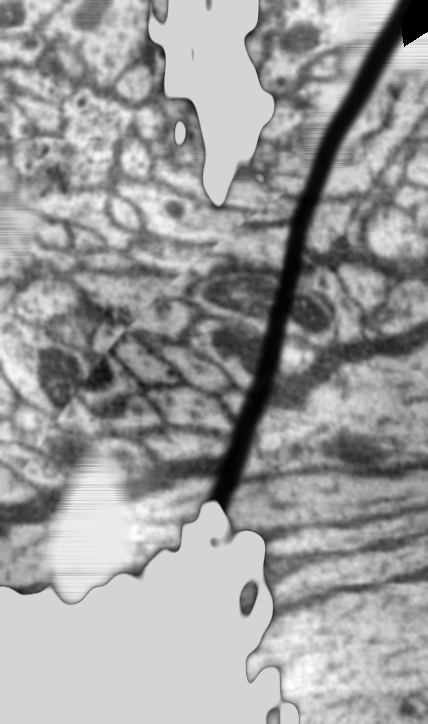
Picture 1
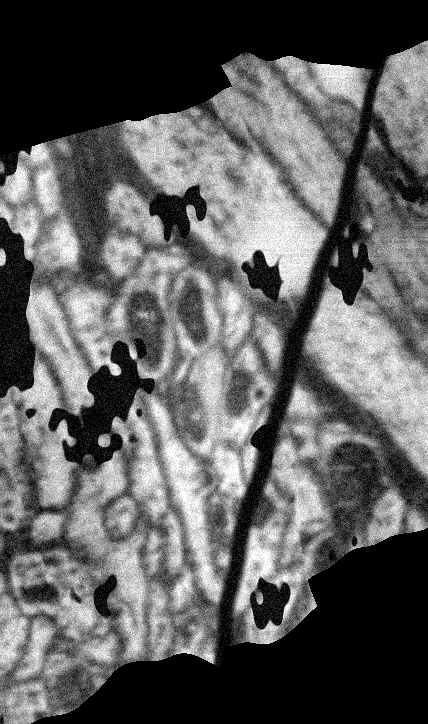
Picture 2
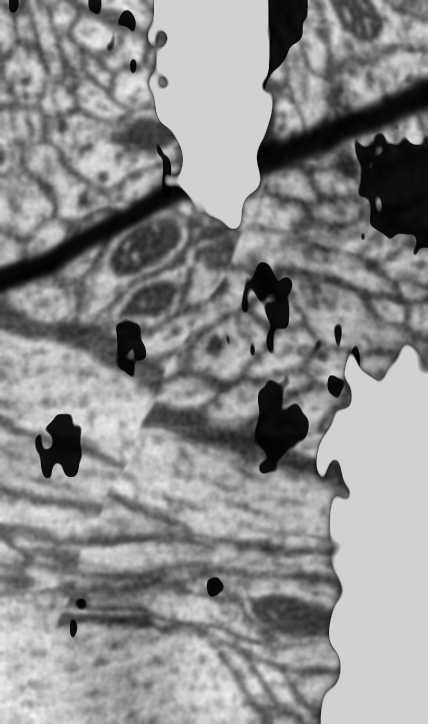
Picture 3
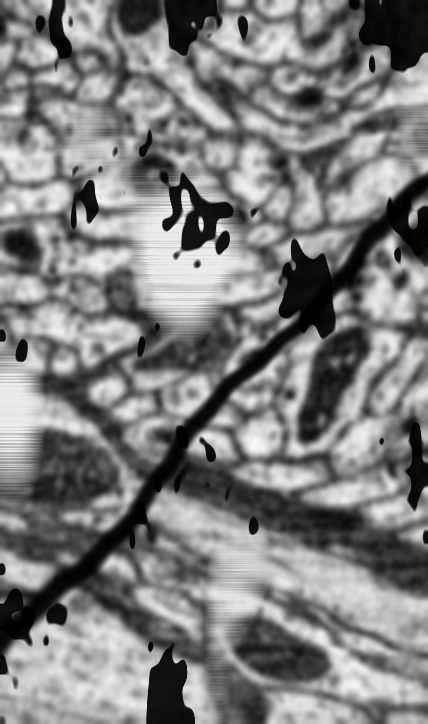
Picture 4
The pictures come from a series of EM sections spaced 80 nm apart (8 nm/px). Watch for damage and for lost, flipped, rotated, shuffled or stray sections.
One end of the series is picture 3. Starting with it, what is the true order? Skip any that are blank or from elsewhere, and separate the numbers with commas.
3, 2, 1, 4

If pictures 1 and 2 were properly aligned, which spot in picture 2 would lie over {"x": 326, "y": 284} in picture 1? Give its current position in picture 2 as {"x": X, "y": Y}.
{"x": 144, "y": 281}

